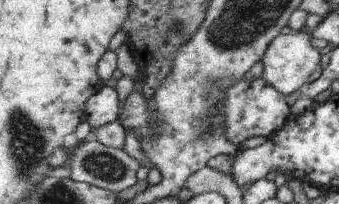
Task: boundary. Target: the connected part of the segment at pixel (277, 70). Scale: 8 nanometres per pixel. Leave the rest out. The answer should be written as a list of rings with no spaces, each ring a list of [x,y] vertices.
[[[300,31],[276,36],[260,60],[263,65],[261,78],[265,78],[267,84],[277,88],[279,92],[285,95],[295,92],[295,90],[304,90],[309,83],[309,78],[313,76],[313,72],[320,67],[320,49],[311,44],[312,37],[307,32]]]

